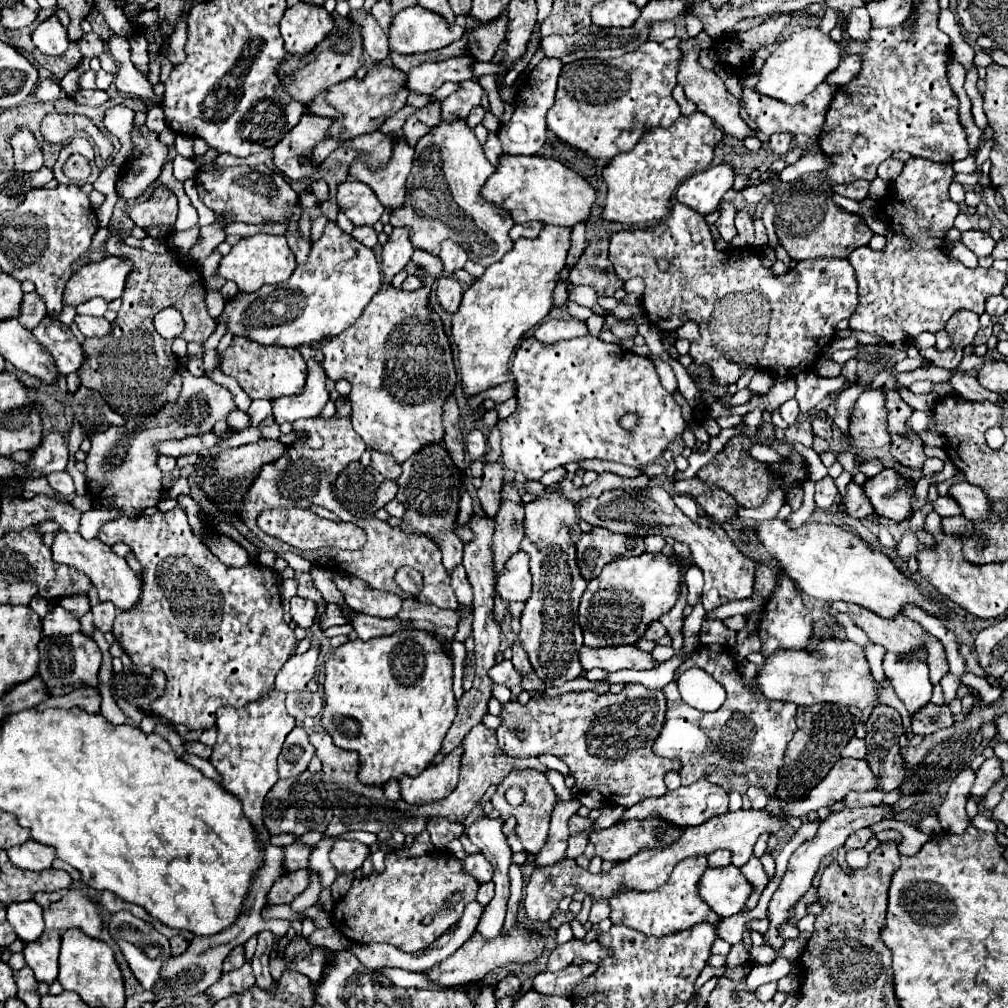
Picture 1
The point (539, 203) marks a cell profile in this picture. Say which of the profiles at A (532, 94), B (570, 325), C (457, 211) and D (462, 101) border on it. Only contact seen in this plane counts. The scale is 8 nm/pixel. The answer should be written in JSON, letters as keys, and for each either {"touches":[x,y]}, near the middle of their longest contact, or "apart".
{"A":{"touches":[520,154]},"B":"apart","C":{"touches":[495,203]},"D":"apart"}

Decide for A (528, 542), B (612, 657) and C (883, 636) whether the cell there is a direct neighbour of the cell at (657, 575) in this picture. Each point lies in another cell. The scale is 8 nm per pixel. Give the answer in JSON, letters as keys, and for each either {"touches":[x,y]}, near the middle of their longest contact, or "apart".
{"A":{"touches":[577,615]},"B":{"touches":[609,646]},"C":"apart"}

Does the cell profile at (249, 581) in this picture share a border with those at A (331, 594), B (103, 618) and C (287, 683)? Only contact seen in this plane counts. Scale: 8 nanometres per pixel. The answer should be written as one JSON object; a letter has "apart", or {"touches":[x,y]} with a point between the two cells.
{"A":"apart","B":{"touches":[114,620]},"C":{"touches":[279,669]}}

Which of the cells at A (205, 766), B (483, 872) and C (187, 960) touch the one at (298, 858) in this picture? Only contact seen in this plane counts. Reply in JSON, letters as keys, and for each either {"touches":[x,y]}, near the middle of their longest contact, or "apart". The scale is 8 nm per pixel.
{"A":"apart","B":"apart","C":{"touches":[284,859]}}

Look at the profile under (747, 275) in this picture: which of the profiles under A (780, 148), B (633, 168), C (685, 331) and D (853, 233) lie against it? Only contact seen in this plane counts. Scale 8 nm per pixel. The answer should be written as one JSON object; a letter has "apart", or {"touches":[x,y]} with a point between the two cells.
{"A":"apart","B":{"touches":[653,223]},"C":{"touches":[696,325]},"D":{"touches":[820,258]}}

